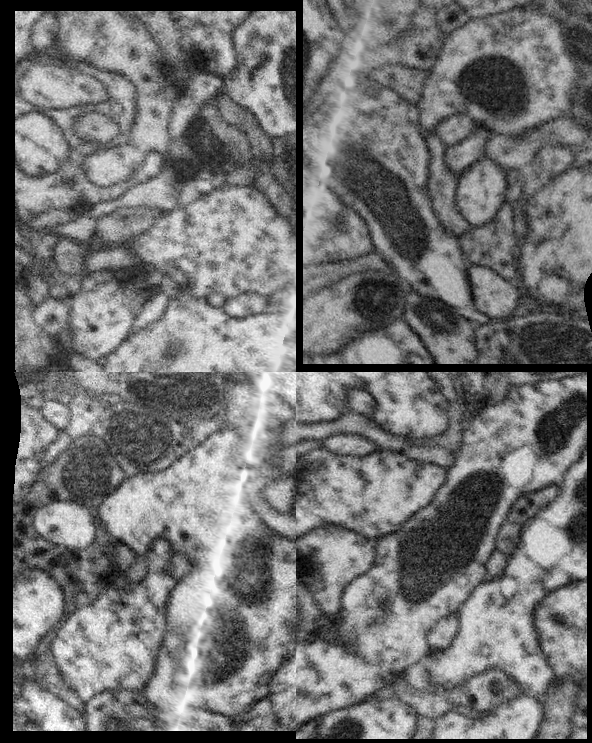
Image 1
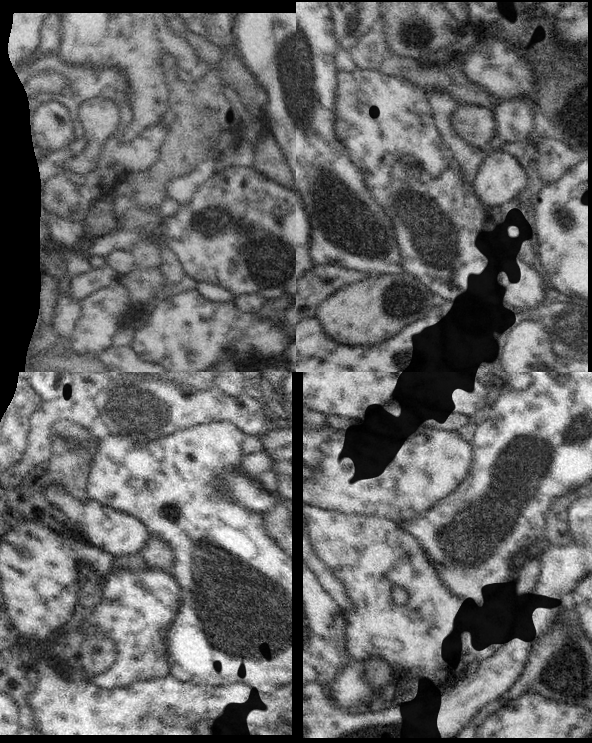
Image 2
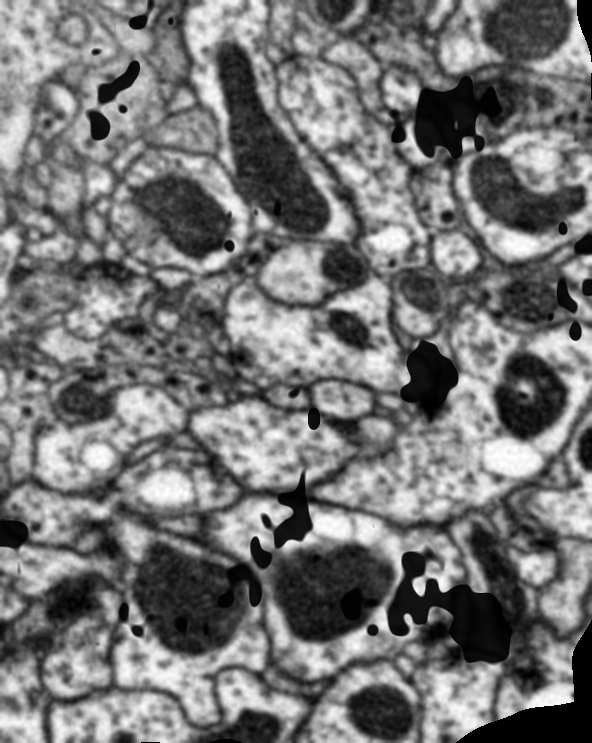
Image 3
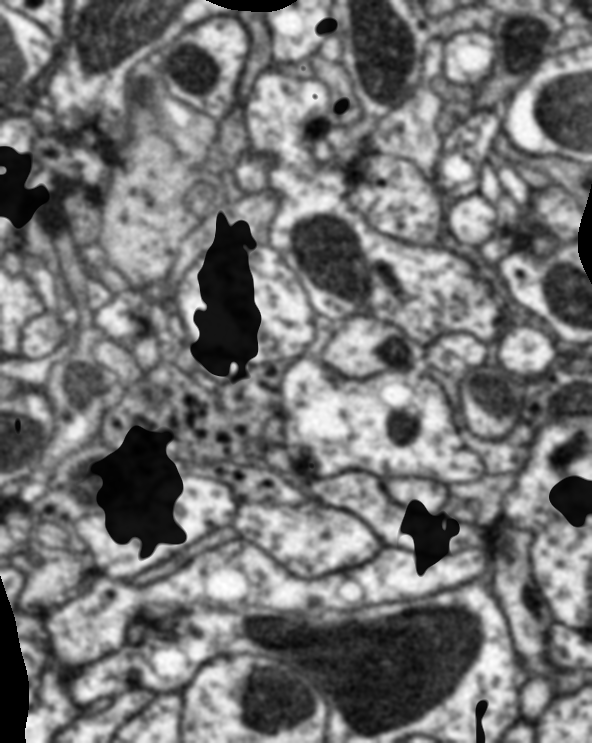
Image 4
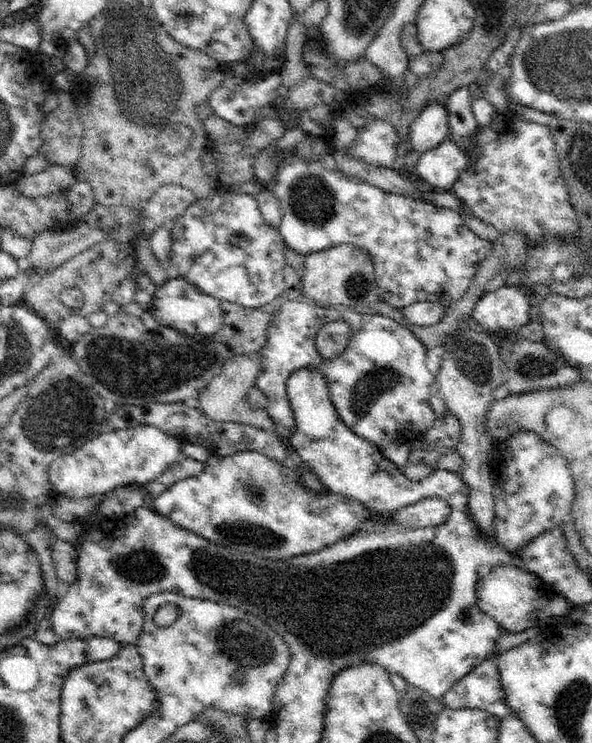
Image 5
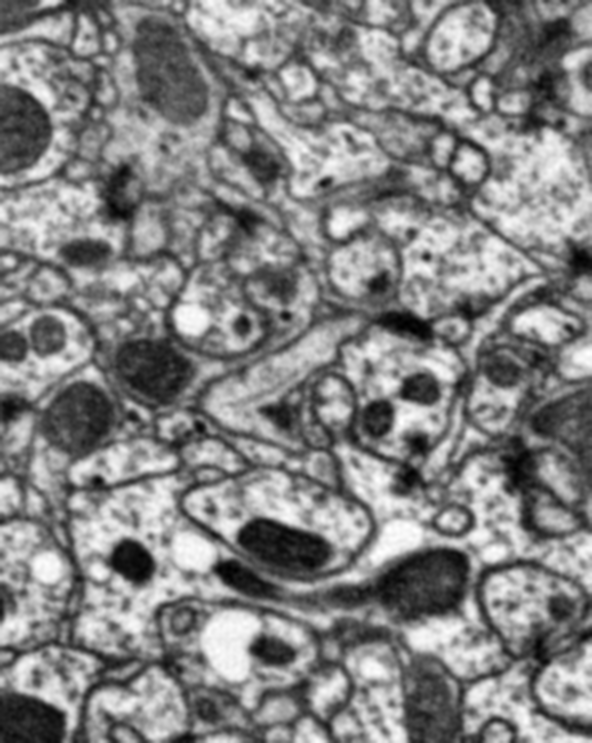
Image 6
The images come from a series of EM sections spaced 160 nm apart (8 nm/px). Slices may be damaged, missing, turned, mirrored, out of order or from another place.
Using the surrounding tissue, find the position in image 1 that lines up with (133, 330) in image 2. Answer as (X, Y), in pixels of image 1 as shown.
(130, 351)

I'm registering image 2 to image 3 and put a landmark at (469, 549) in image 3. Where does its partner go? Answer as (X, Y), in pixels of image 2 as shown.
(532, 570)

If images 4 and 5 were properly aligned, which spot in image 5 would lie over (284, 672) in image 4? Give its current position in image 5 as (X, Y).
(239, 615)

